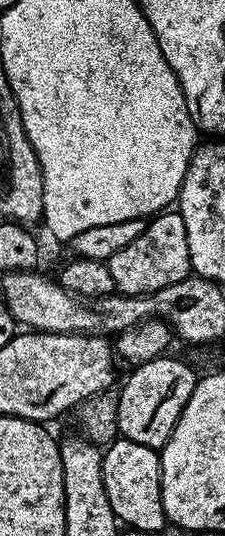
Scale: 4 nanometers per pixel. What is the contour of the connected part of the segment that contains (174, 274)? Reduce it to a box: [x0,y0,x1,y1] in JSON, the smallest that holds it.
[108,210,191,296]

